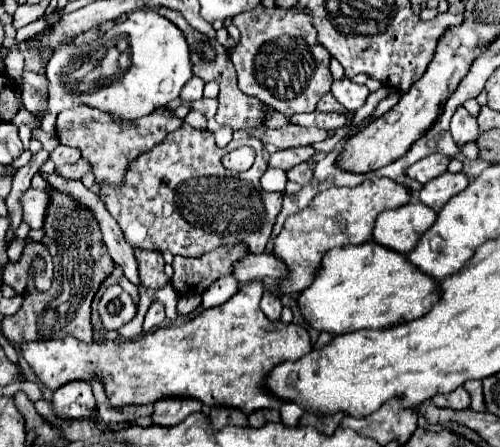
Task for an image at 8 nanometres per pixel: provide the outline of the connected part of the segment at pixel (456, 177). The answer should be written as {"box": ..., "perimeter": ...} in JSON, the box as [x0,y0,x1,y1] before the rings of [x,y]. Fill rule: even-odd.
{"box":[420,172,468,212],"perimeter":[[[444,172],[438,178],[434,178],[422,186],[420,202],[438,212],[452,196],[462,192],[466,186],[468,186],[468,180],[466,180],[464,172],[460,172],[460,174]]]}

